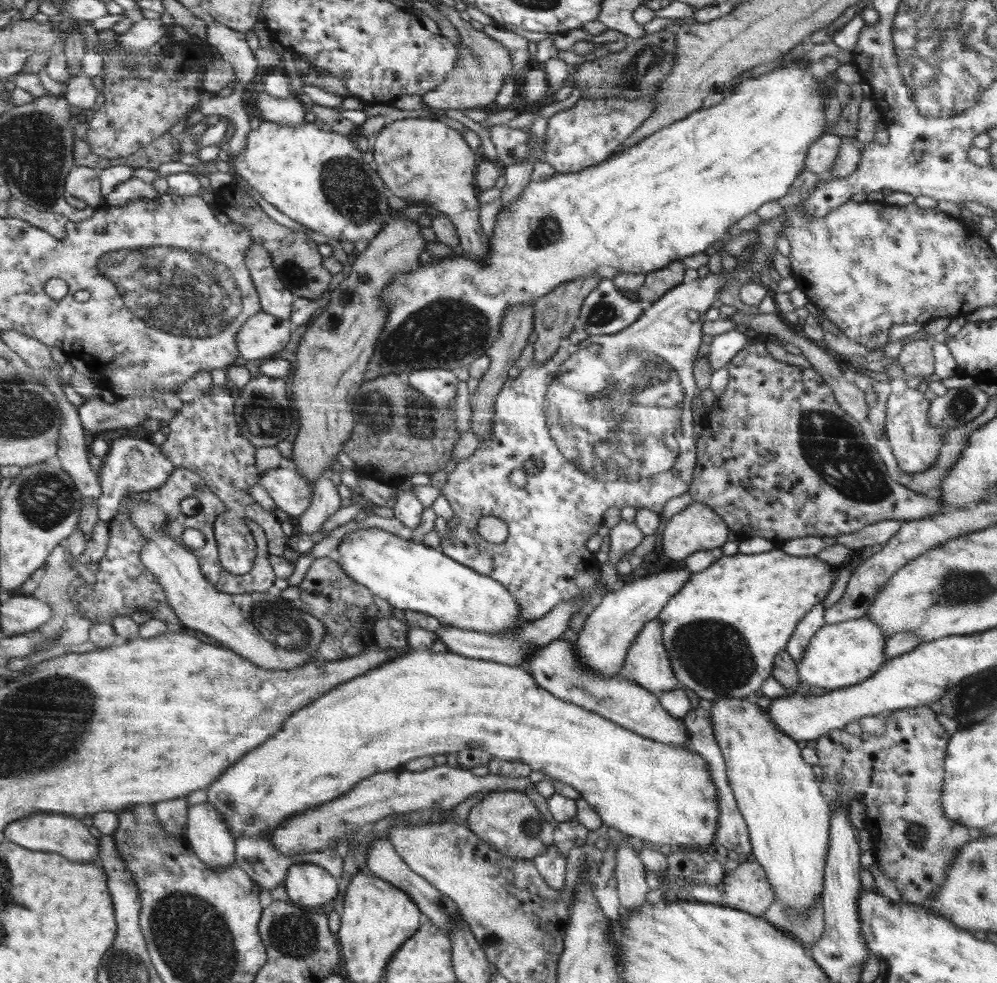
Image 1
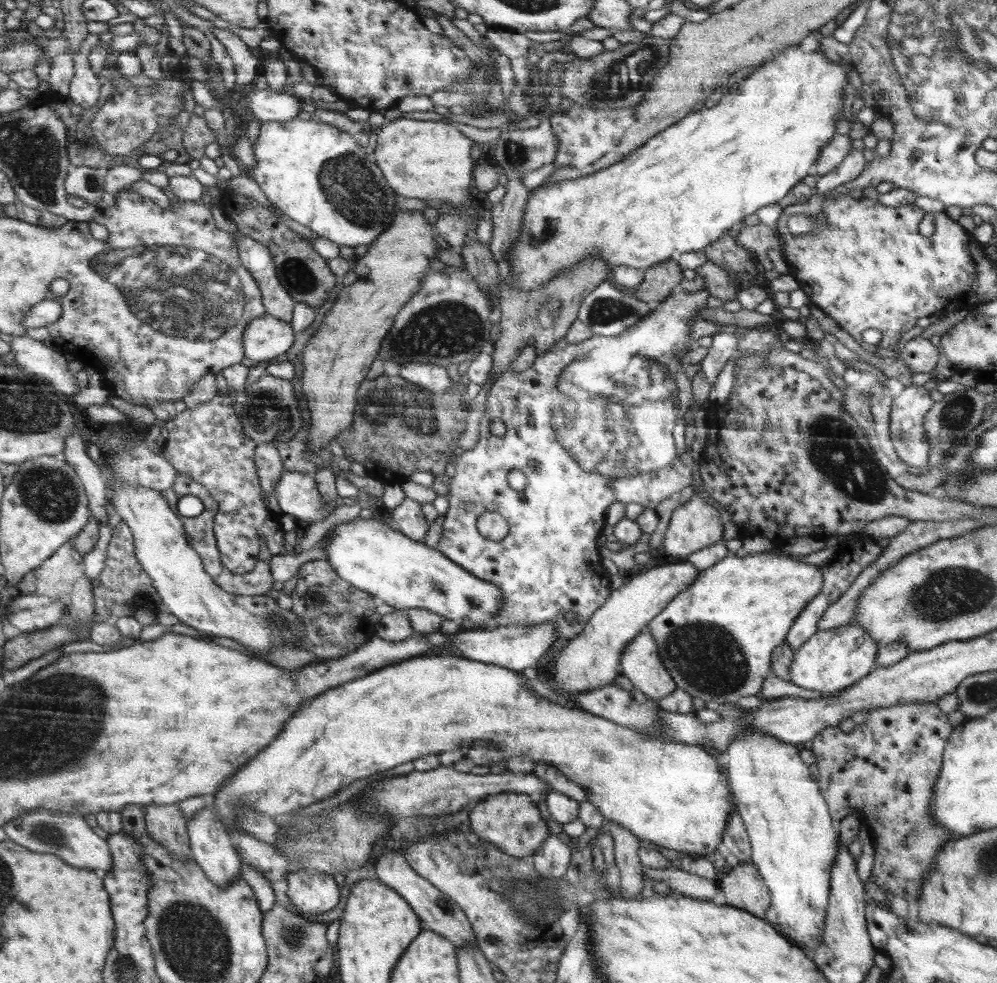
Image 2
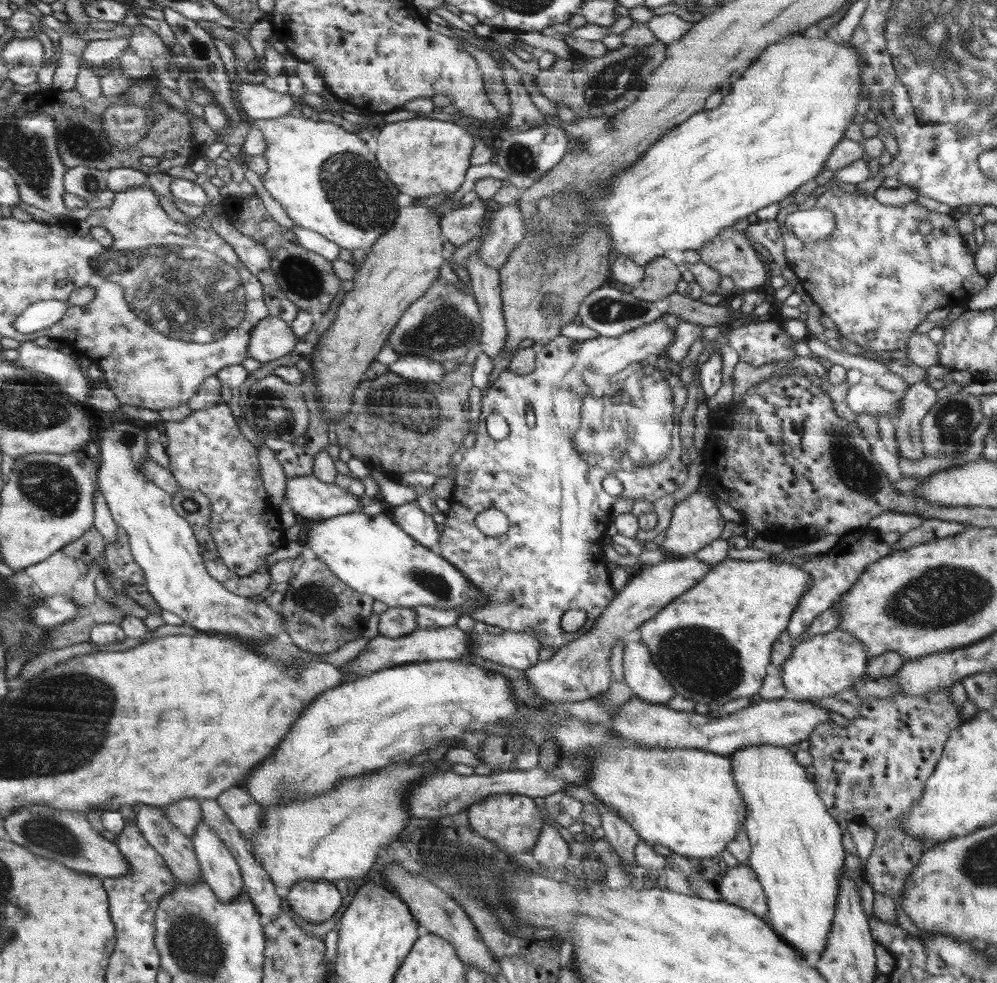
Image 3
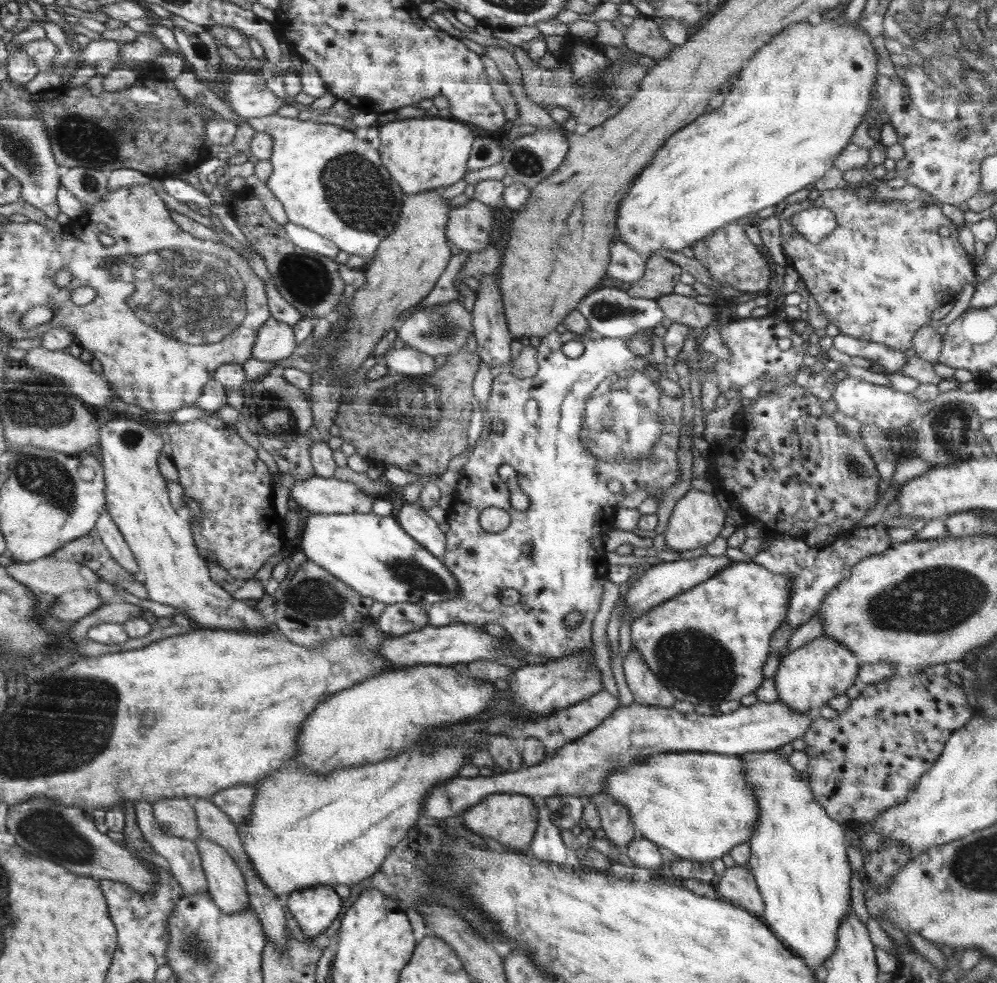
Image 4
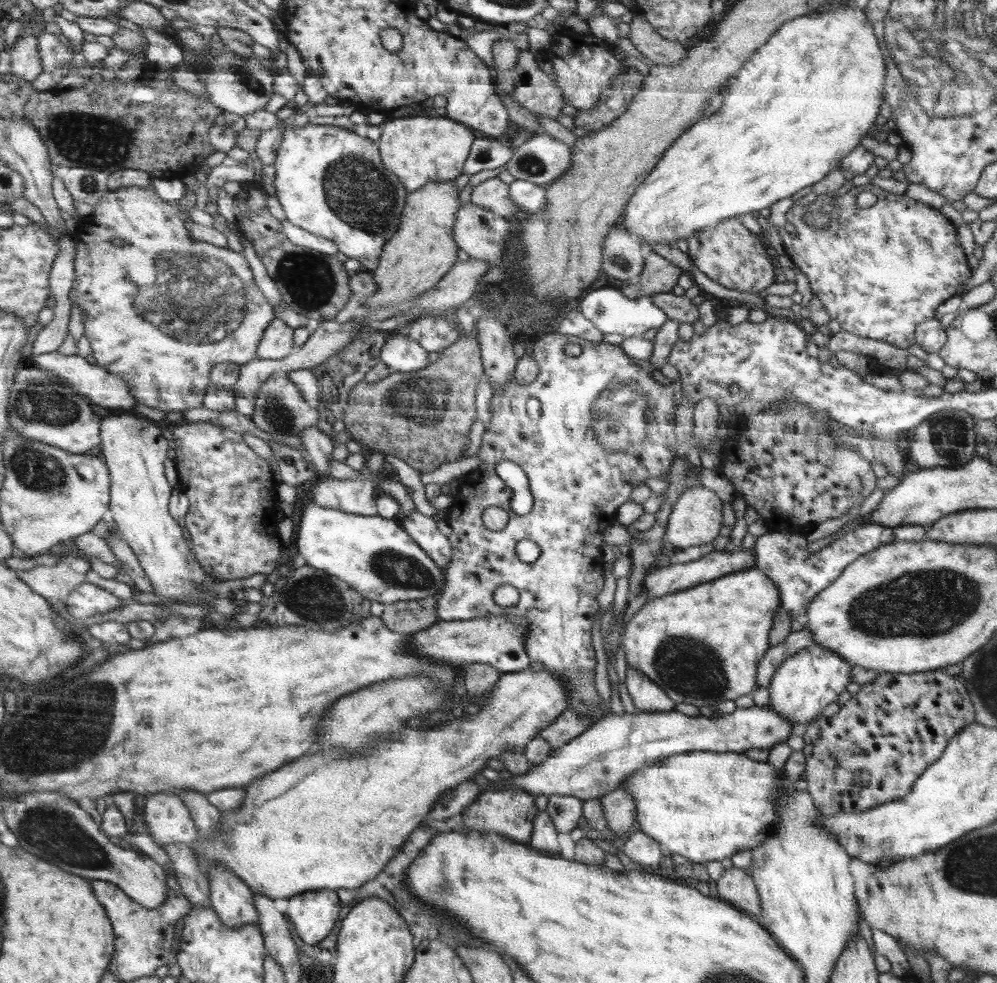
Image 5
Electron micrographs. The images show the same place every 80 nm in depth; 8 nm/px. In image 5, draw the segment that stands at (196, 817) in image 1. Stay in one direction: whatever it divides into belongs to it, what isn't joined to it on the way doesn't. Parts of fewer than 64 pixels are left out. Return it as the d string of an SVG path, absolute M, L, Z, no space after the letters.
M224 865L209 868L211 907L228 927L239 927L244 923L258 924L251 888Z

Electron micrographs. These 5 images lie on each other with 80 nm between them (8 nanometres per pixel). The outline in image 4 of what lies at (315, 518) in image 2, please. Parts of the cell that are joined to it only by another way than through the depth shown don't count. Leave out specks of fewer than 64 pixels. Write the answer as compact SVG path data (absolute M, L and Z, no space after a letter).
M317 475L296 482L290 488L289 494L298 507L310 513L322 514L368 514L376 500L374 494L368 495L360 491L354 483Z

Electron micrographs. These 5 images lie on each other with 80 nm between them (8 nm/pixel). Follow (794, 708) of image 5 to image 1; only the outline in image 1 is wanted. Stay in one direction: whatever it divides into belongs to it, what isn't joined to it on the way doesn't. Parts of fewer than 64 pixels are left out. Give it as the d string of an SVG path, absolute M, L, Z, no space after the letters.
M866 617L826 624L811 638L801 661L796 662L799 679L805 686L819 686L826 691L858 685L886 664L887 639L879 625Z

